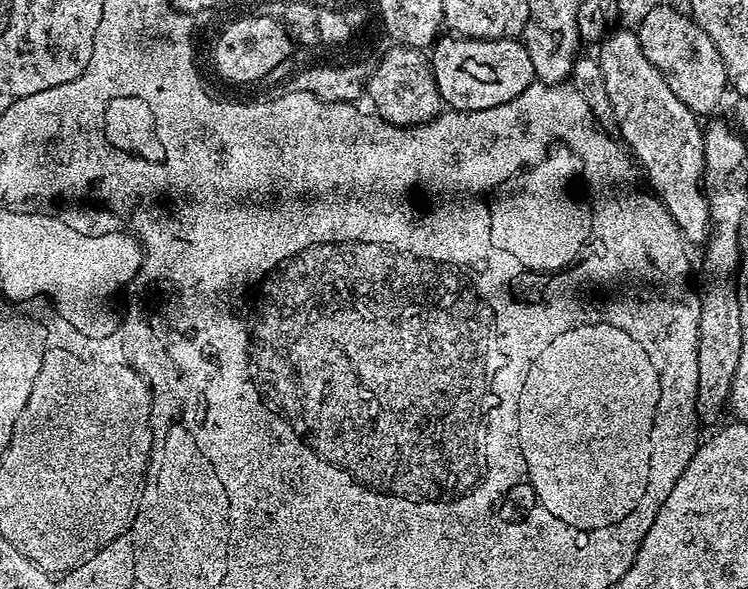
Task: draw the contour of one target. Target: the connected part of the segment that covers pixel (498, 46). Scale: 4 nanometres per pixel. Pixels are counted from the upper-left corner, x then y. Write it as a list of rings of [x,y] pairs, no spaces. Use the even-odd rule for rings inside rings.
[[[444,34],[431,45],[430,67],[433,78],[437,82],[437,92],[449,109],[458,112],[474,110],[490,110],[490,106],[502,106],[502,102],[510,102],[522,94],[536,80],[534,62],[530,62],[530,54],[526,54],[523,43],[516,38],[503,40],[466,40],[463,36]]]

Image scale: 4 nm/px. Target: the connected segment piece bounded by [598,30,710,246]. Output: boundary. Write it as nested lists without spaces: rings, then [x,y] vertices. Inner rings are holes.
[[[635,31],[609,32],[600,41],[598,51],[600,51],[598,61],[605,79],[606,93],[609,94],[610,103],[614,106],[615,117],[618,118],[619,139],[623,147],[631,153],[639,167],[640,164],[644,167],[644,172],[652,183],[651,191],[678,226],[681,237],[689,245],[703,245],[710,231],[710,213],[706,193],[702,187],[704,135],[701,125],[696,125],[697,113],[691,112],[686,106],[682,106],[682,102],[678,102],[678,98],[674,98],[674,92],[670,90],[670,86],[666,86],[664,75],[652,65],[650,58],[646,58],[646,54],[642,54],[642,46]]]

